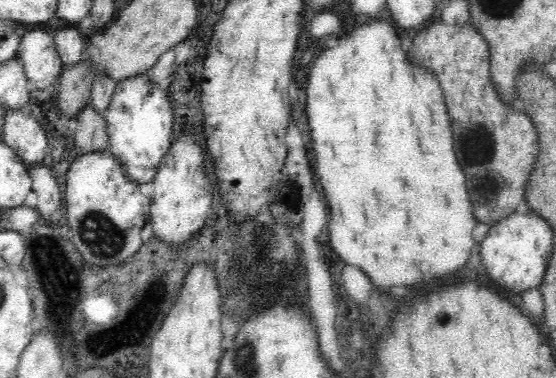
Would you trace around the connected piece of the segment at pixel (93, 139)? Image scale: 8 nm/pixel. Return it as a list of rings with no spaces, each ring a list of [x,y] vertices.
[[[90,105],[79,111],[74,131],[74,142],[77,153],[101,152],[109,148],[109,136],[106,121],[101,112]]]

